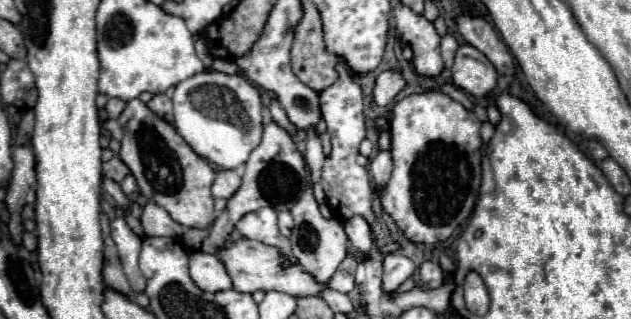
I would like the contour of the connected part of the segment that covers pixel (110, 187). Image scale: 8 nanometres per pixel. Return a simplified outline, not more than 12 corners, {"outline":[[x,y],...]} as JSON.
{"outline":[[110,178],[104,180],[104,190],[118,202],[128,208],[128,198],[120,184]]}

